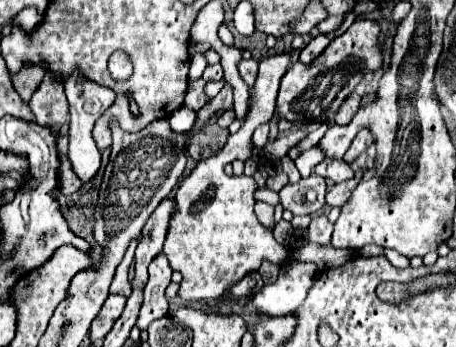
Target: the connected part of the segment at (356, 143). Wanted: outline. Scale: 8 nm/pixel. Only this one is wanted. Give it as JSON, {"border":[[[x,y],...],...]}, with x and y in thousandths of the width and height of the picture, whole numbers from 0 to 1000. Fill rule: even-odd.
{"border":[[[794,372],[794,378],[785,378],[785,389],[776,395],[768,429],[763,429],[759,447],[754,447],[754,464],[759,464],[759,470],[772,470],[776,452],[785,452],[794,435],[803,435],[803,424],[807,424],[816,406],[820,406],[820,401],[816,401],[811,372]]]}

